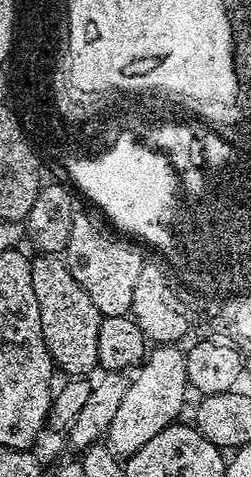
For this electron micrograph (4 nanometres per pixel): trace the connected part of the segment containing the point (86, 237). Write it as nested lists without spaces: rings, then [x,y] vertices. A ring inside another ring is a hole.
[[[83,208],[76,209],[73,233],[69,236],[69,244],[65,251],[65,261],[69,270],[73,272],[74,279],[85,288],[85,292],[89,292],[93,304],[97,304],[100,314],[108,318],[130,311],[134,289],[144,275],[145,250],[130,237],[116,232],[110,225],[103,222],[102,224],[97,219],[90,218]]]

